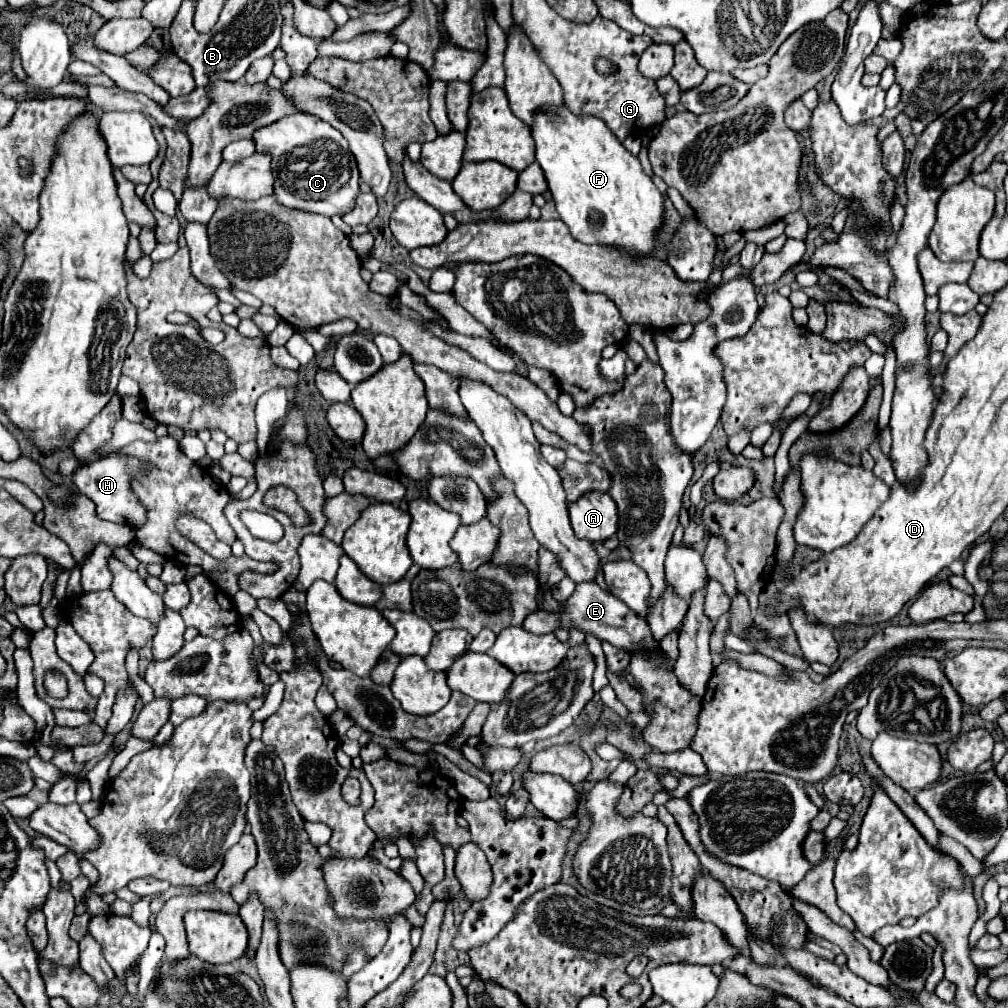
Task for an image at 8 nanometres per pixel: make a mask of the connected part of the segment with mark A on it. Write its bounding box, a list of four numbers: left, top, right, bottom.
[569,493,617,543]

